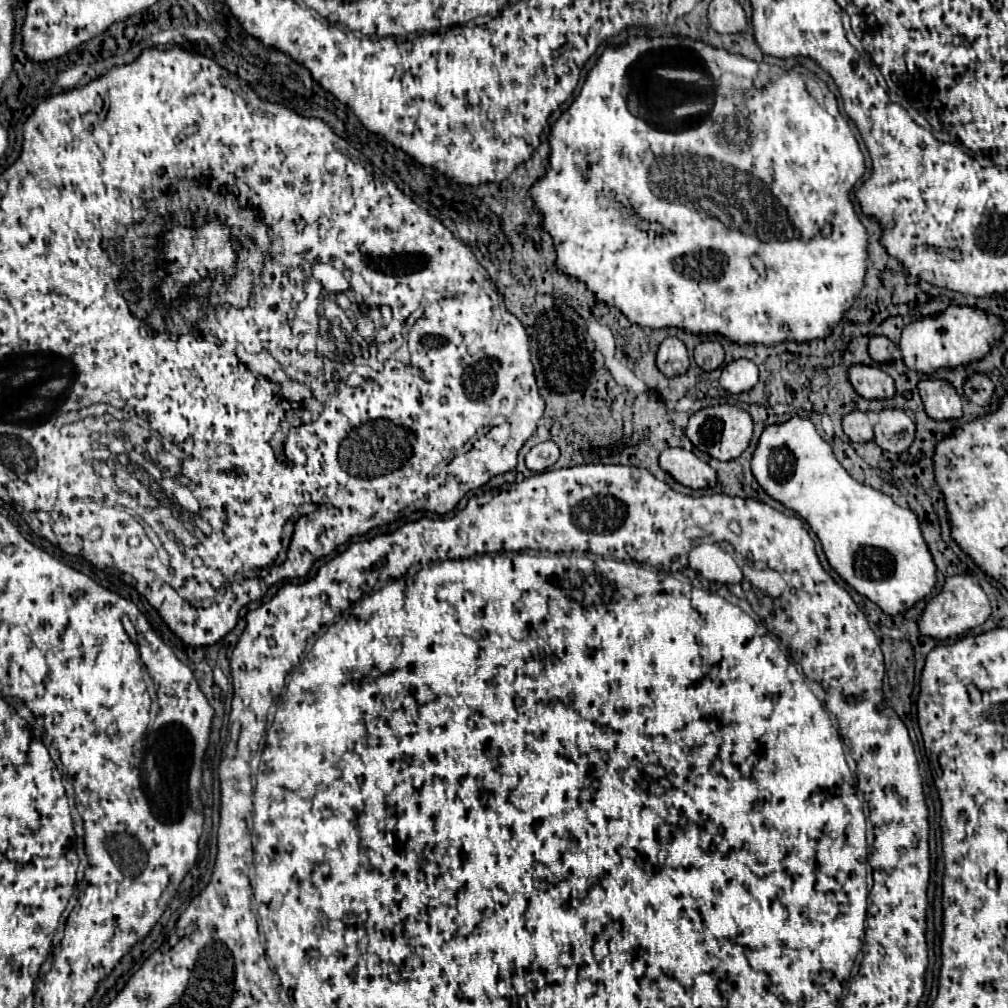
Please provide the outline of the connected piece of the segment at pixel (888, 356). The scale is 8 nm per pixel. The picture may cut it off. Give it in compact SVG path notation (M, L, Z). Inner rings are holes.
M872 336L870 344L868 344L868 354L870 354L870 358L874 362L886 364L886 362L890 362L894 358L896 346L886 336Z

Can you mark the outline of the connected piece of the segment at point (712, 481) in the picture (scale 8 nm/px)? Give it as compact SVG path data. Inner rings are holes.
M666 448L660 456L660 468L666 470L678 484L692 490L716 486L716 472L692 452L682 448Z

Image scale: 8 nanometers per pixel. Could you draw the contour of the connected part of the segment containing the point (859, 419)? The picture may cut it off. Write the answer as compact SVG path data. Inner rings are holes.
M850 412L842 420L844 432L852 442L870 442L874 440L872 424L864 412Z

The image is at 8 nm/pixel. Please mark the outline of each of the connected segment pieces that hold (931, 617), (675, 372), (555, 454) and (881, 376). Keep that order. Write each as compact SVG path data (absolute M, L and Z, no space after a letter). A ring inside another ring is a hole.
M952 576L946 580L944 590L932 602L928 602L918 624L920 624L922 634L932 636L936 640L948 640L954 636L962 636L972 626L984 624L984 620L988 620L988 616L990 616L988 596L978 586L978 582L972 576Z
M676 336L666 338L658 348L656 364L658 364L658 370L668 378L684 374L688 370L690 362L688 362L688 352L686 352L686 346L682 344L682 340L678 340Z
M548 440L548 442L542 442L542 444L534 446L534 448L526 454L526 466L528 466L532 472L544 472L546 468L554 466L558 458L560 458L558 446L556 446L552 440Z
M852 366L848 378L854 390L868 400L886 400L896 394L894 380L876 366Z

